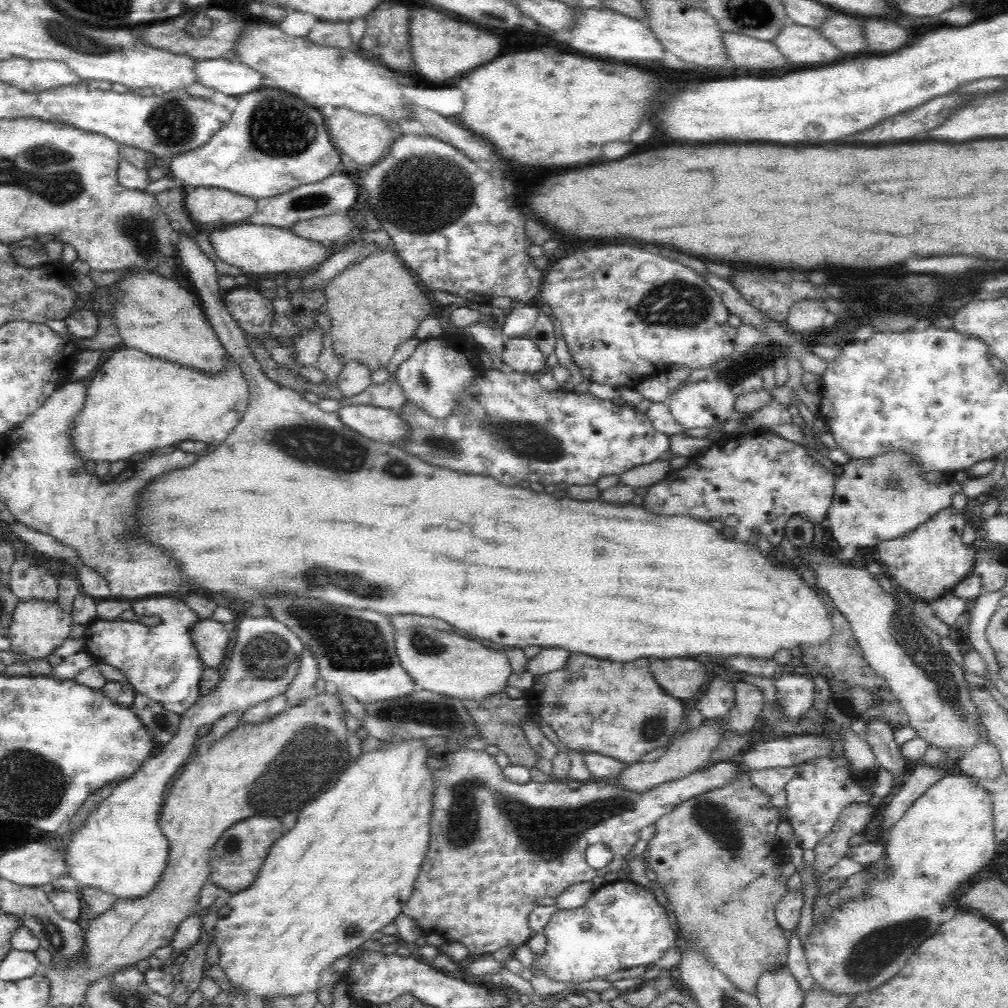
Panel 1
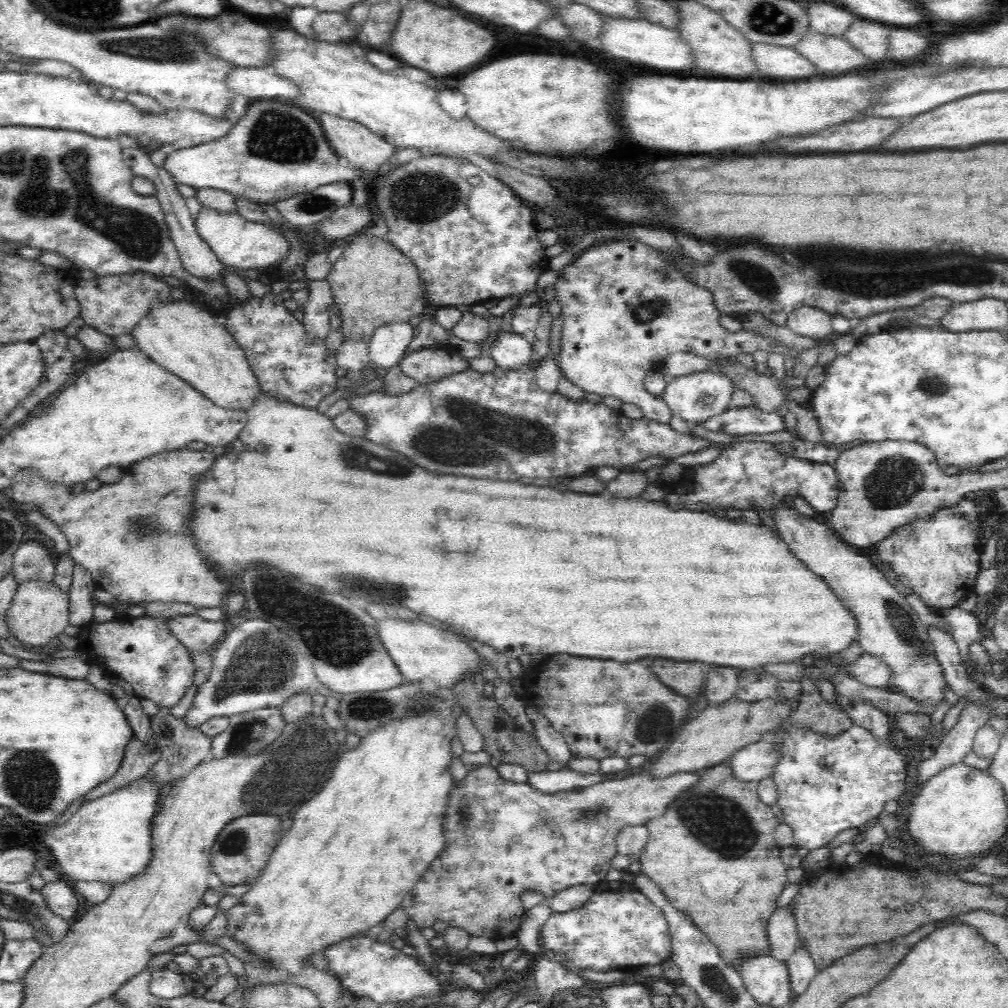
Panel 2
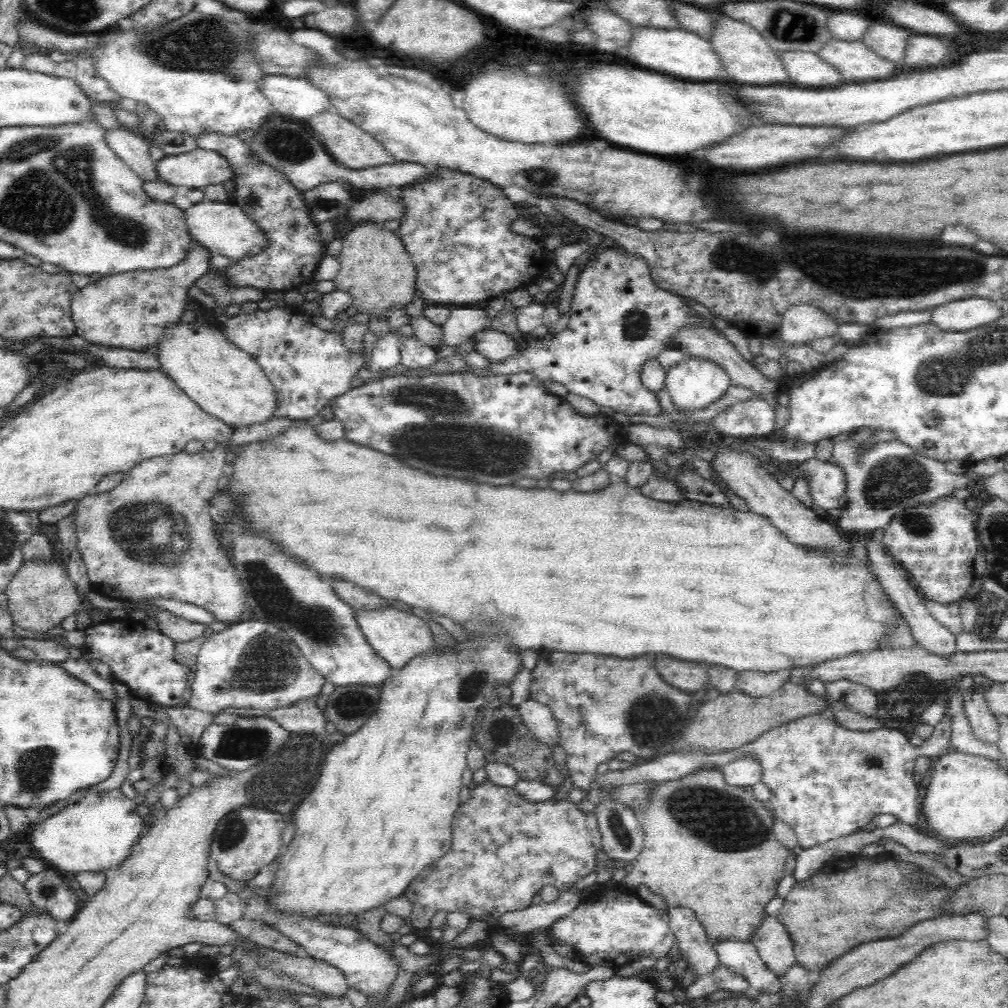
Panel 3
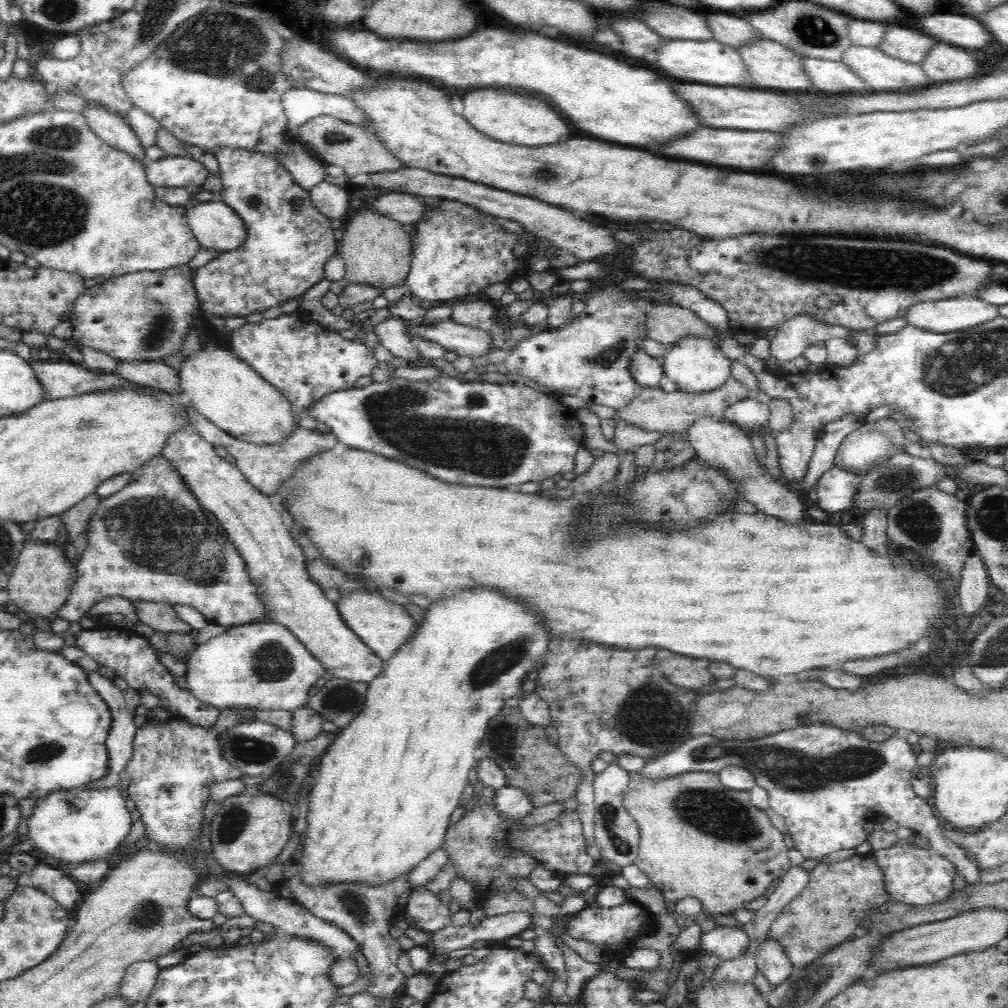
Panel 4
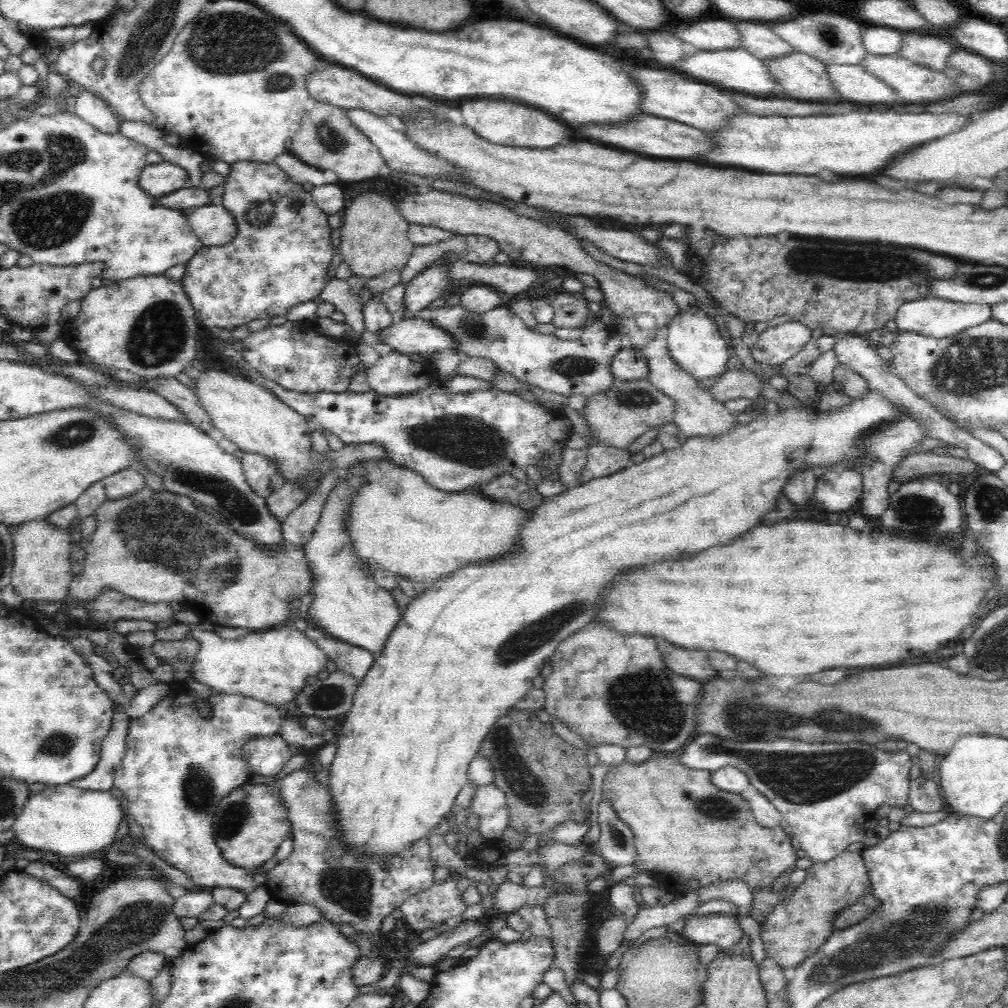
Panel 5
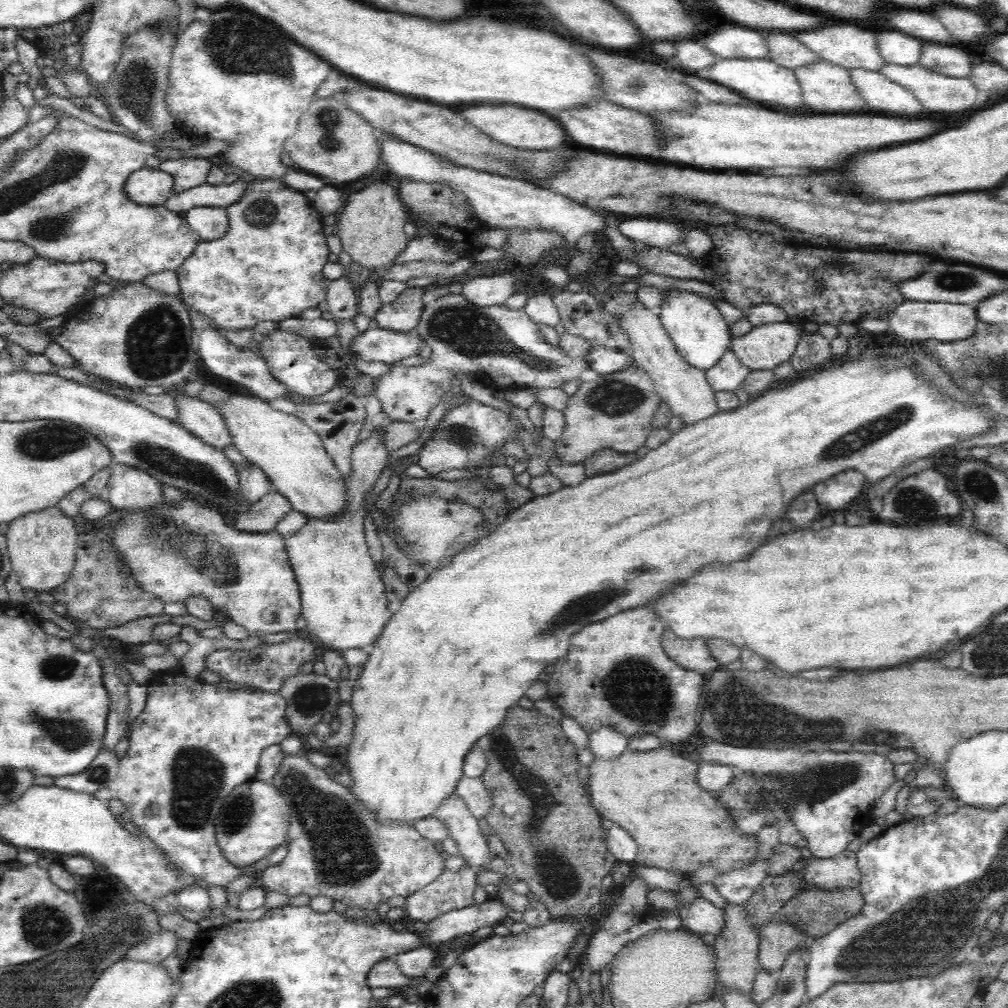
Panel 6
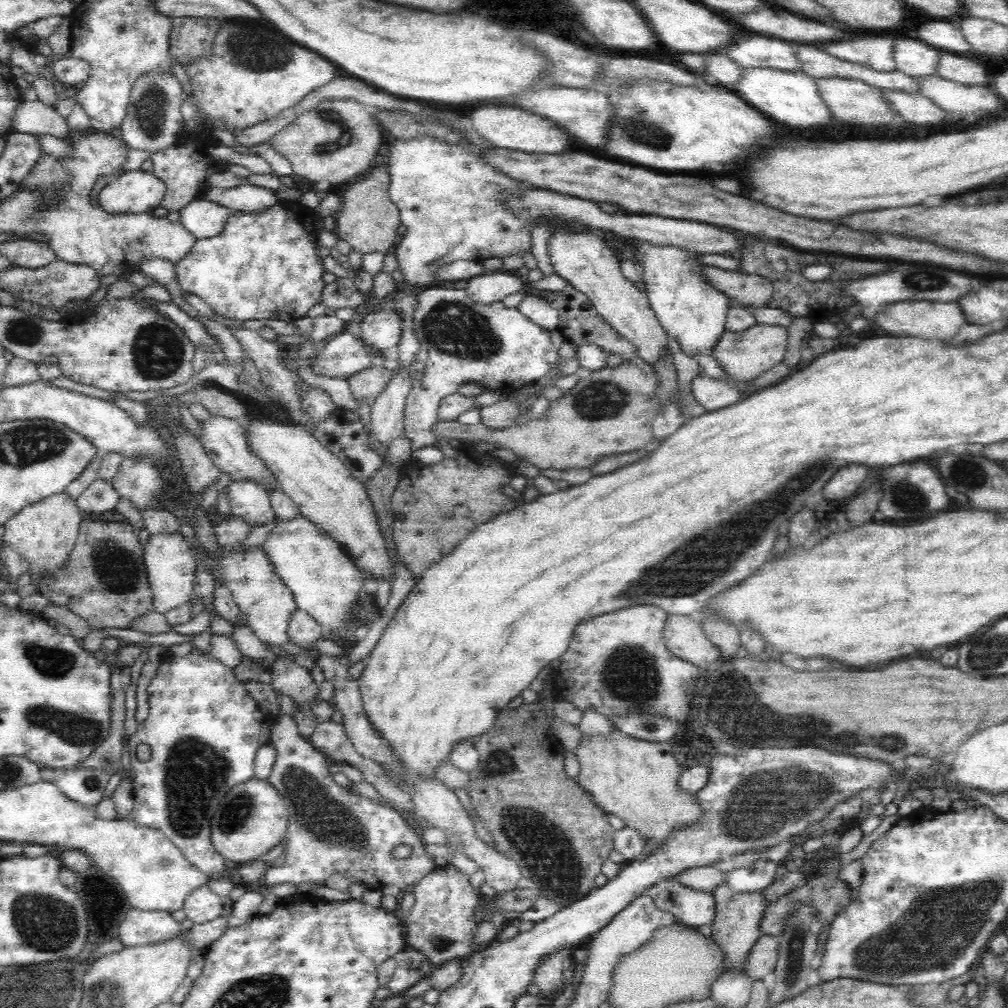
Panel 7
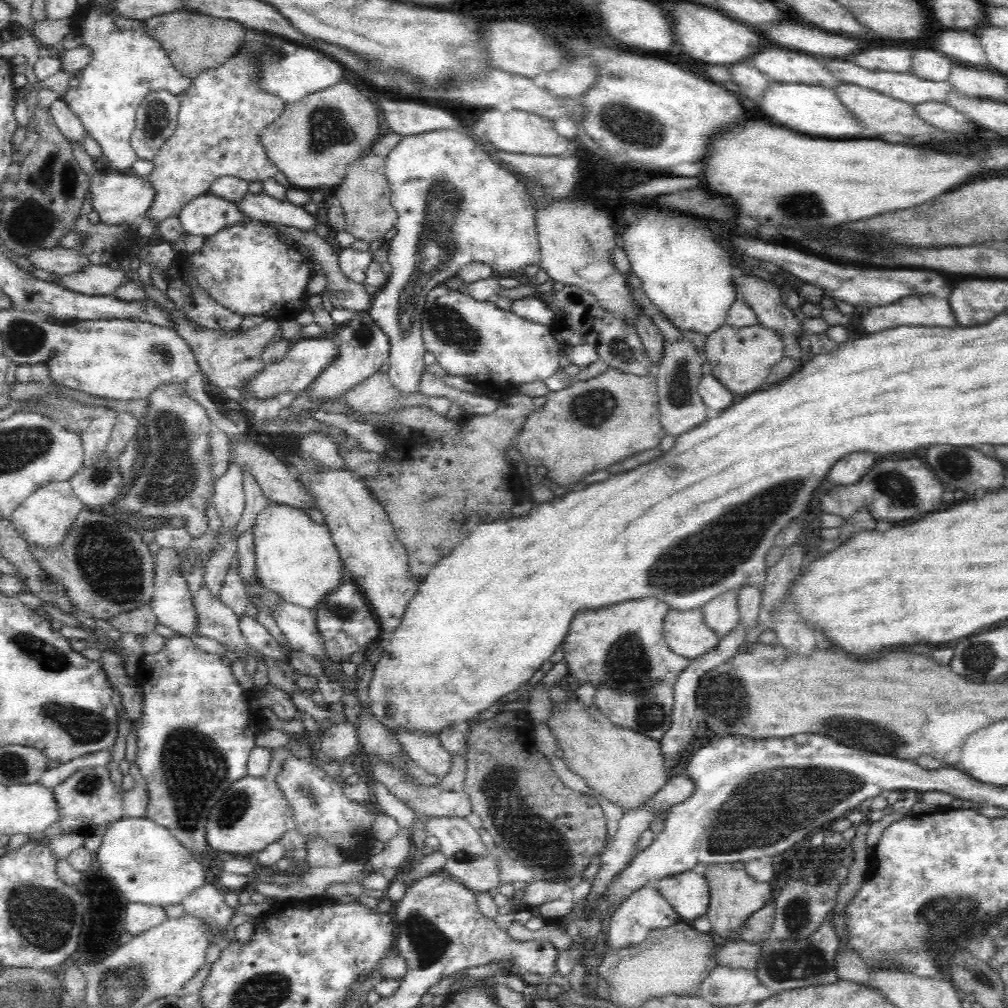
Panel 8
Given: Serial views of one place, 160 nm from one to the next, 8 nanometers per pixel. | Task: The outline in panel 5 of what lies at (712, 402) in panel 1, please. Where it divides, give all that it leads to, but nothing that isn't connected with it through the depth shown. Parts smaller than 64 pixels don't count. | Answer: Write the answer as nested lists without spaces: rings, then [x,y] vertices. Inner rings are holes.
[[[704,311],[678,313],[667,326],[667,330],[668,354],[685,374],[690,374],[697,382],[702,382],[702,380],[710,380],[710,378],[717,380],[727,372],[728,357],[730,356],[728,346],[722,339],[714,319],[706,315]]]

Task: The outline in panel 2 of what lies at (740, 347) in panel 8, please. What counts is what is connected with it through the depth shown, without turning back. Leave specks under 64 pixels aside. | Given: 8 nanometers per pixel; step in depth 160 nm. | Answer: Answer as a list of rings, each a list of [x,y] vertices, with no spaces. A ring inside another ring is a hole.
[[[802,306],[788,315],[786,326],[794,334],[818,340],[831,333],[831,315],[810,306]]]

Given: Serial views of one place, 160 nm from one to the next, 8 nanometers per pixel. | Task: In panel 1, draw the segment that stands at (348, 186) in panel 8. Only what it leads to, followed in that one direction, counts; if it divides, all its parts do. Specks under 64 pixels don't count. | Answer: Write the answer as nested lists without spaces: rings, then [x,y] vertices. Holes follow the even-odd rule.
[[[389,249],[377,250],[366,260],[350,266],[332,279],[324,290],[325,309],[331,322],[332,350],[338,361],[346,366],[356,361],[364,364],[371,374],[380,368],[386,368],[396,354],[402,342],[415,338],[416,331],[423,320],[430,316],[432,310],[430,295],[418,285],[416,276],[410,272],[398,256]]]

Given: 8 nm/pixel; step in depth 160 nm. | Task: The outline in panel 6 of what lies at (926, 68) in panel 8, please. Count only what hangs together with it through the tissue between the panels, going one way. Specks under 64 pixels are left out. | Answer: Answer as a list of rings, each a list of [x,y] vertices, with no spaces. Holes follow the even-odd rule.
[[[902,31],[876,33],[876,48],[885,62],[912,66],[918,64],[921,40]]]

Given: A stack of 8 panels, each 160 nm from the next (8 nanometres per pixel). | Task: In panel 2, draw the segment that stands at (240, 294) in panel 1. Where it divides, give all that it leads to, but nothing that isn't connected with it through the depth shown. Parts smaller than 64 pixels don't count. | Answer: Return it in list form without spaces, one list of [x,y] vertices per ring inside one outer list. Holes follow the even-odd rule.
[[[278,294],[251,297],[246,303],[233,307],[227,315],[227,331],[243,348],[261,390],[306,408],[316,408],[320,400],[334,392],[336,357],[328,353],[325,341],[306,333],[302,321],[292,317]],[[258,342],[266,346],[262,352],[254,349]]]

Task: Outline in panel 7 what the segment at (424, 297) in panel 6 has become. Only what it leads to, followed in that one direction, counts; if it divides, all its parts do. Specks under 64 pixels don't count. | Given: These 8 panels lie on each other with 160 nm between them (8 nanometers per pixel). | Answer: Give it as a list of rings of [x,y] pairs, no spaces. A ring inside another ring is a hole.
[[[380,308],[362,320],[360,330],[354,335],[361,338],[365,344],[377,350],[388,350],[400,342],[403,318],[394,309]]]

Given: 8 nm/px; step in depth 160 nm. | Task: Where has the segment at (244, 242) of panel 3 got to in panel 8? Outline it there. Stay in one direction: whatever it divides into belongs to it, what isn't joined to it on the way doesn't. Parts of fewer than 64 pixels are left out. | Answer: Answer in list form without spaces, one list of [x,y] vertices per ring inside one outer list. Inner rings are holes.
[[[212,194],[200,195],[187,202],[178,217],[187,234],[204,238],[236,222],[249,220],[234,203]]]

